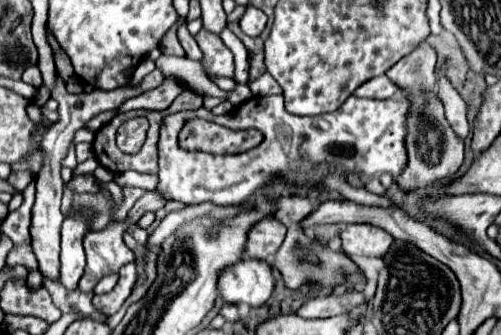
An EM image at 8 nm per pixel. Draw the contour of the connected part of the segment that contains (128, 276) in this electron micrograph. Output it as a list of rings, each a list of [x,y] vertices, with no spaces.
[[[134,262],[126,264],[120,272],[120,280],[118,284],[114,286],[112,292],[108,294],[94,294],[92,298],[92,306],[96,308],[96,312],[100,312],[102,316],[112,316],[120,310],[120,306],[124,304],[124,300],[130,296],[132,292],[132,286],[134,286],[134,280],[136,280],[136,268],[134,268]]]

